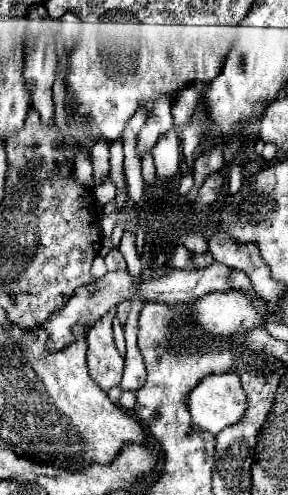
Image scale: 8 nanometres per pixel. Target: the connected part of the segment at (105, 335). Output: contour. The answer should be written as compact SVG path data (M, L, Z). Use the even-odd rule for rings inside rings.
M112 308L106 316L102 316L96 324L86 333L86 360L88 360L88 372L92 380L108 392L110 388L118 386L122 380L122 368L124 360L118 354L114 346L112 332L112 318L116 310Z

